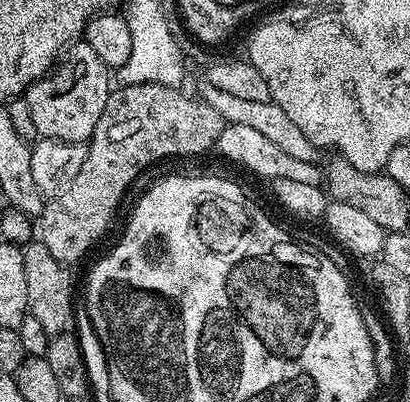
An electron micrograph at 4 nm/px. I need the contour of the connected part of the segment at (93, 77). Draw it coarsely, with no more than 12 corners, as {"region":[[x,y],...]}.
{"region":[[74,43],[24,99],[39,138],[86,143],[111,70]]}

